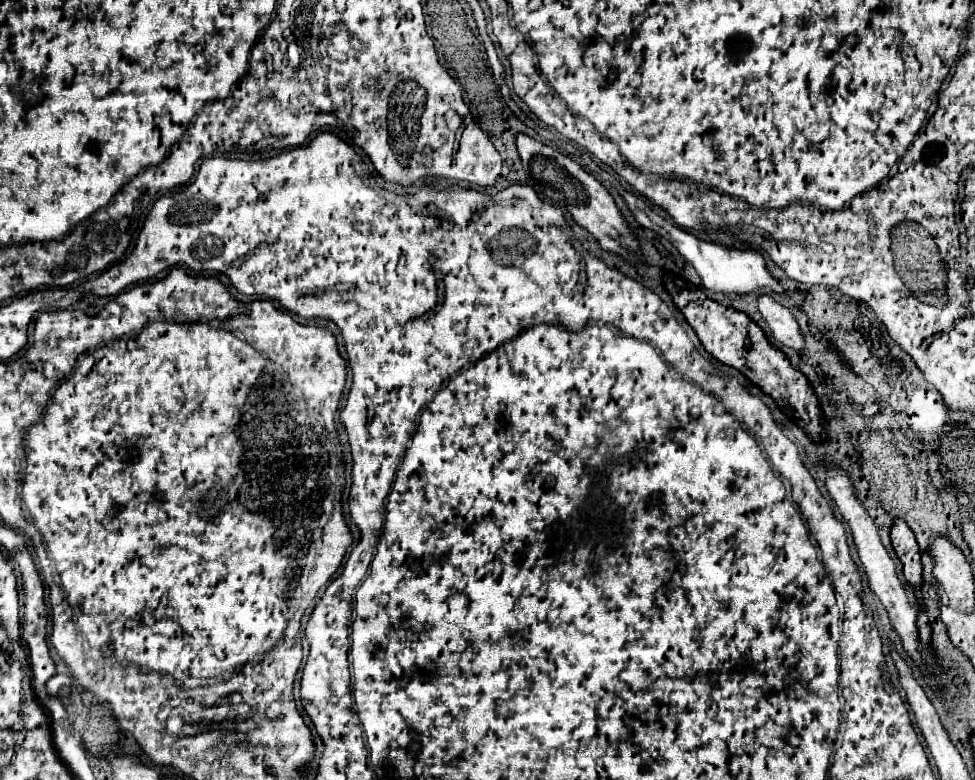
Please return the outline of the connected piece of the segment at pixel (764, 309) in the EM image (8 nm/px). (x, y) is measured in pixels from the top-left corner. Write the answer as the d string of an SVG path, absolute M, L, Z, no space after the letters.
M759 296L757 304L759 304L761 316L765 318L765 322L769 324L773 332L773 338L787 348L803 352L805 340L803 340L803 334L799 330L795 316L781 304L777 304L771 296Z

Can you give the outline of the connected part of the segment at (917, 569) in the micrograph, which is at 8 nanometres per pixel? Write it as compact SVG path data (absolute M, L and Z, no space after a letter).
M895 520L895 526L891 530L891 542L893 548L903 562L903 574L905 580L913 586L915 594L921 596L921 556L919 556L919 544L915 540L915 534L909 530L909 526L903 520Z

